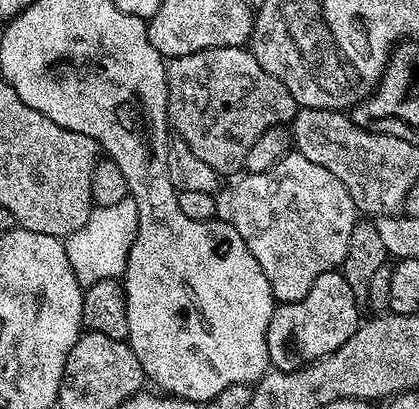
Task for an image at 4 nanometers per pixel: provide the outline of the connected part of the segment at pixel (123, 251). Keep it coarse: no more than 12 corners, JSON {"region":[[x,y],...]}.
{"region":[[134,198],[96,206],[65,239],[86,288],[119,279],[137,237]]}

